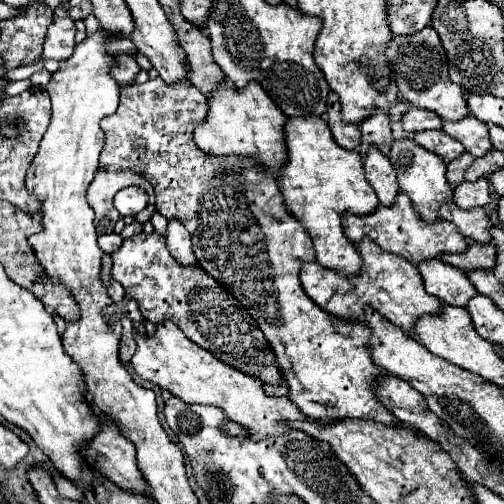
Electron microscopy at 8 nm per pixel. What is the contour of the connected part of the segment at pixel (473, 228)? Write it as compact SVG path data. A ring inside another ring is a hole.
M452 201L444 203L440 207L440 219L448 219L456 225L456 229L464 235L464 237L470 237L472 241L482 241L482 243L490 243L490 237L488 237L488 225L490 225L490 219L486 215L486 211L482 207L476 207L476 209L460 209L456 207Z

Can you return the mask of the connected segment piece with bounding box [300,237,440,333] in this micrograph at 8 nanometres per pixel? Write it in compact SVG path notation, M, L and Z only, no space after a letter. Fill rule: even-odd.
M368 237L356 243L356 251L362 257L362 267L360 267L360 273L352 279L342 277L338 271L326 269L316 261L302 265L302 271L300 271L302 287L314 299L314 303L318 303L324 311L338 315L342 319L362 319L364 307L370 305L388 321L392 321L396 327L408 333L420 315L434 313L440 309L440 301L424 291L422 277L412 263L408 263L400 255L384 253Z

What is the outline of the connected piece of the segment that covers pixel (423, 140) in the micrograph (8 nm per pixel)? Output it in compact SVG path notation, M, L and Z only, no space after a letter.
M418 131L414 133L414 141L424 149L438 153L446 163L464 153L464 145L444 131Z

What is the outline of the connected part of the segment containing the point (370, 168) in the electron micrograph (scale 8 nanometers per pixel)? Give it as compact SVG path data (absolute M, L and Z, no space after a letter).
M370 147L364 157L364 171L370 187L376 191L382 205L392 205L396 193L400 191L396 185L396 171L392 163L376 149Z

